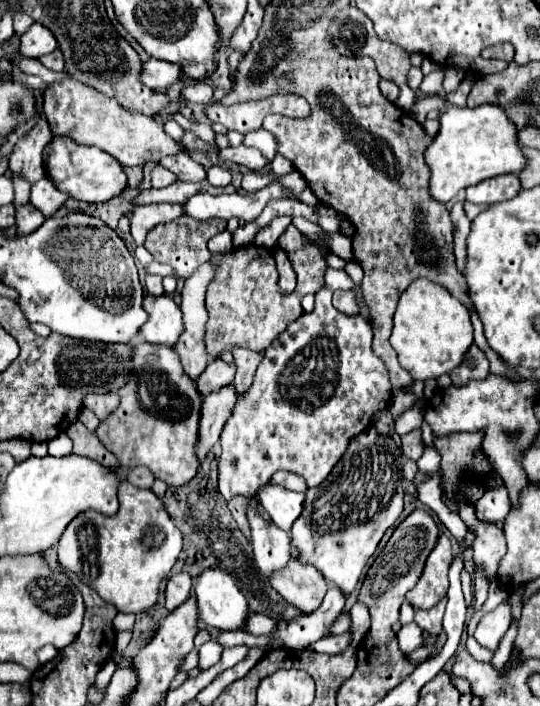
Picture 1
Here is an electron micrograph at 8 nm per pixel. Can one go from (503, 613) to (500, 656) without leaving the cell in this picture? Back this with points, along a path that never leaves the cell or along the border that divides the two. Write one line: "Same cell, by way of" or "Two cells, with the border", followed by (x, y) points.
Two cells, with the border (495, 651), (497, 650), (499, 642), (502, 640), (502, 637), (508, 632), (508, 629), (511, 627), (513, 620)

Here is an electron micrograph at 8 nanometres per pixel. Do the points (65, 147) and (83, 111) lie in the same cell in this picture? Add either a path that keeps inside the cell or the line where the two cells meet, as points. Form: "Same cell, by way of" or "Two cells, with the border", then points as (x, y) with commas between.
Two cells, with the border (53, 136), (66, 136), (73, 139), (78, 145), (98, 147), (98, 149), (111, 155), (123, 166)

